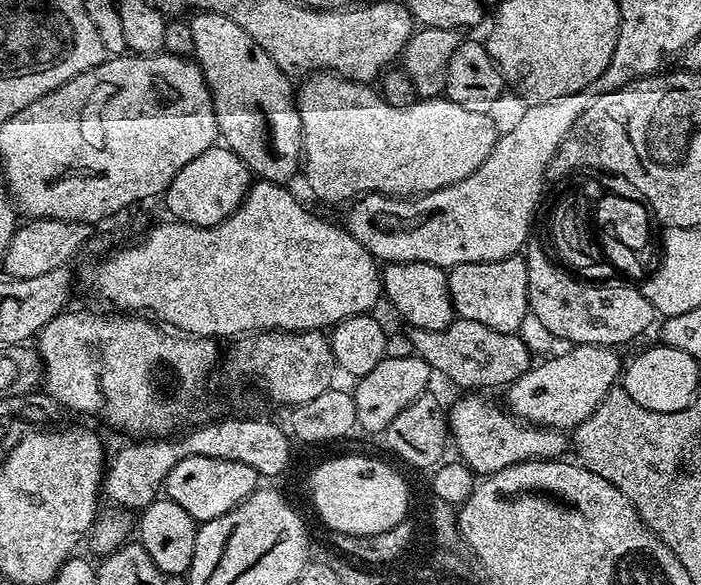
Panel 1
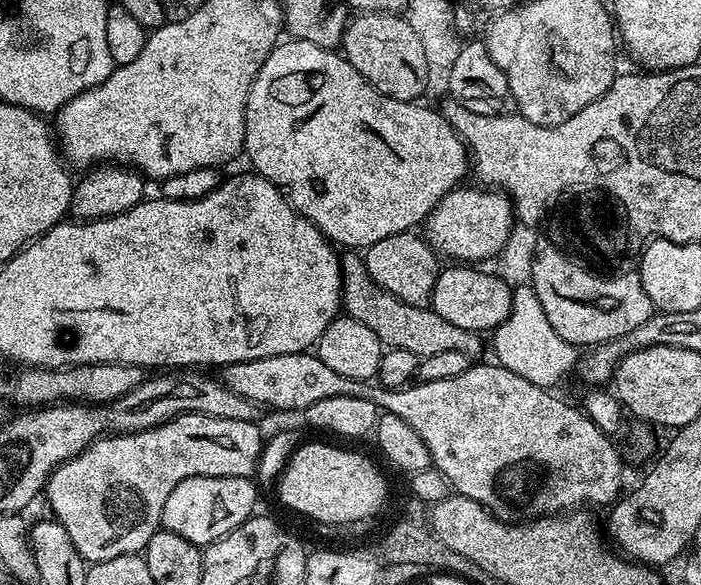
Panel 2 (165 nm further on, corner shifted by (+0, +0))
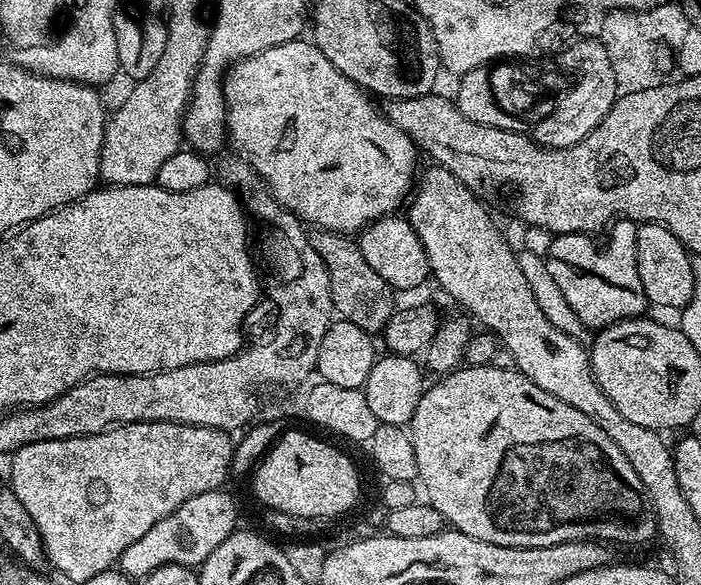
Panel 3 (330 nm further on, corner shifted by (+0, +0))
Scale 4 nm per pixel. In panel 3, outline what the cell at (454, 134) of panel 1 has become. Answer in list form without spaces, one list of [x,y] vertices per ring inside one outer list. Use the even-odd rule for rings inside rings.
[[[297,38],[282,46],[262,50],[258,54],[248,56],[245,60],[237,60],[229,67],[224,77],[226,132],[231,139],[233,136],[240,143],[241,150],[245,152],[241,153],[251,164],[252,169],[263,178],[277,202],[283,208],[294,213],[305,225],[325,228],[331,232],[359,234],[375,220],[380,220],[383,216],[393,215],[399,209],[396,207],[400,203],[403,205],[409,199],[418,180],[418,167],[416,168],[418,149],[415,142],[402,130],[398,130],[398,126],[394,126],[394,122],[384,115],[378,107],[377,101],[369,93],[357,86],[350,78],[346,78],[346,74],[339,72],[334,66],[334,62],[330,62],[330,58],[326,58],[326,54],[322,54],[322,50],[318,50],[315,43],[305,40],[304,38]]]

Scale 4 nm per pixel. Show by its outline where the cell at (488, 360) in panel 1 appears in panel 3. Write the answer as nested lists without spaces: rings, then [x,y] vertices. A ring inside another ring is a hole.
[[[313,227],[308,232],[308,241],[322,258],[330,278],[330,298],[335,315],[346,322],[354,322],[362,330],[373,334],[383,333],[386,322],[391,318],[394,305],[394,290],[366,262],[359,243],[351,235],[331,232]]]

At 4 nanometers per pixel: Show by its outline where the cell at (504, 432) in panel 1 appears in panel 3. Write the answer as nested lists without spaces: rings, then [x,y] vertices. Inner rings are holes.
[[[474,364],[461,366],[454,372],[439,377],[436,385],[425,387],[422,398],[418,402],[418,410],[414,410],[410,435],[414,442],[414,458],[418,458],[419,487],[426,495],[427,503],[442,514],[445,525],[451,526],[462,534],[470,534],[470,538],[478,538],[482,542],[490,542],[498,546],[554,546],[558,542],[571,540],[594,540],[615,544],[648,544],[657,539],[656,517],[648,502],[648,495],[644,492],[642,478],[634,474],[634,466],[630,466],[626,454],[618,450],[614,438],[602,430],[602,426],[595,424],[582,410],[562,402],[562,398],[554,398],[554,394],[546,394],[542,386],[534,386],[530,378],[526,378],[515,367],[495,368],[493,364]]]

